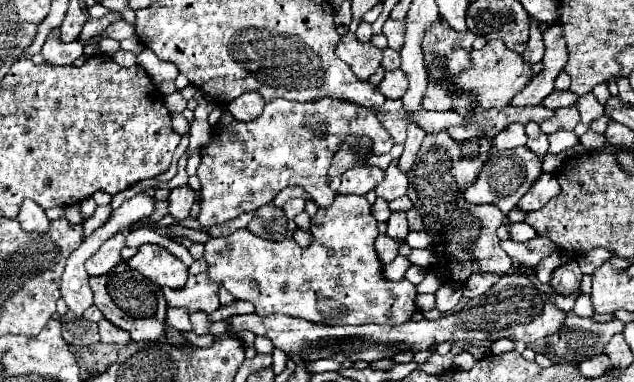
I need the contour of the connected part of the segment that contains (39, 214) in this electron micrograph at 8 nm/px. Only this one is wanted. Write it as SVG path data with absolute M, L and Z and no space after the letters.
M33 199L23 201L17 221L21 223L21 229L25 229L25 231L37 231L37 233L49 231L49 219L45 215L45 209L39 207Z

